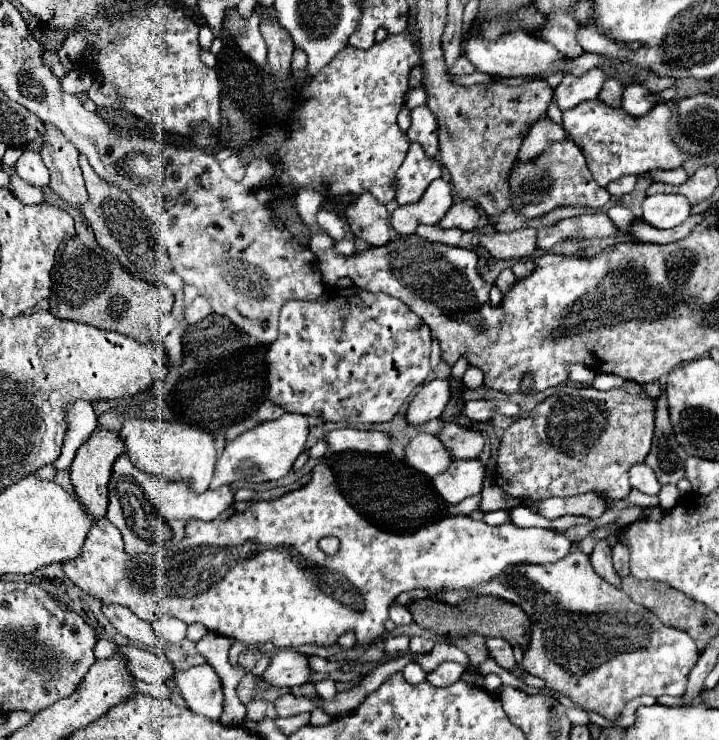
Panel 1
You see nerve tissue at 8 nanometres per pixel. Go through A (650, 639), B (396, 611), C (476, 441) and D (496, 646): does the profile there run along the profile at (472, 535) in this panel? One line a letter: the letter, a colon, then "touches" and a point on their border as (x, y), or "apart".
A: touches (500, 573)
B: touches (388, 609)
C: apart
D: apart

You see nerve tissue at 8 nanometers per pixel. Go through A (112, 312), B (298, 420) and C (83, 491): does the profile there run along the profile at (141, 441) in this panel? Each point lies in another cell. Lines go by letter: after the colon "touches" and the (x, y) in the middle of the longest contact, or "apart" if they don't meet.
A: apart
B: touches (214, 471)
C: touches (120, 441)

